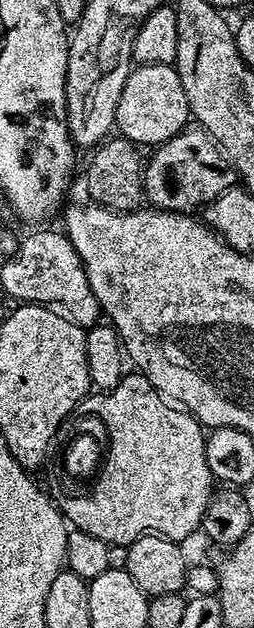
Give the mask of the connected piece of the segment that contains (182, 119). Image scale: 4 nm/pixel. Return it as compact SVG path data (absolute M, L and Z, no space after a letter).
M138 65L130 69L127 84L123 84L123 96L119 96L119 108L117 109L115 126L120 137L136 142L141 148L146 148L145 146L156 148L162 142L171 140L171 136L184 130L190 122L187 92L183 92L183 84L172 65Z

